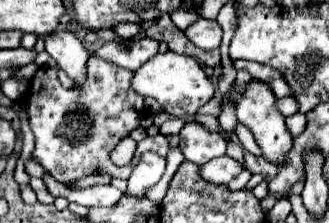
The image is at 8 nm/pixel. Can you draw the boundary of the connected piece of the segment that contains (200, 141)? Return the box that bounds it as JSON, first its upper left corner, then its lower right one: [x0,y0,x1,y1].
[180,121,226,165]

